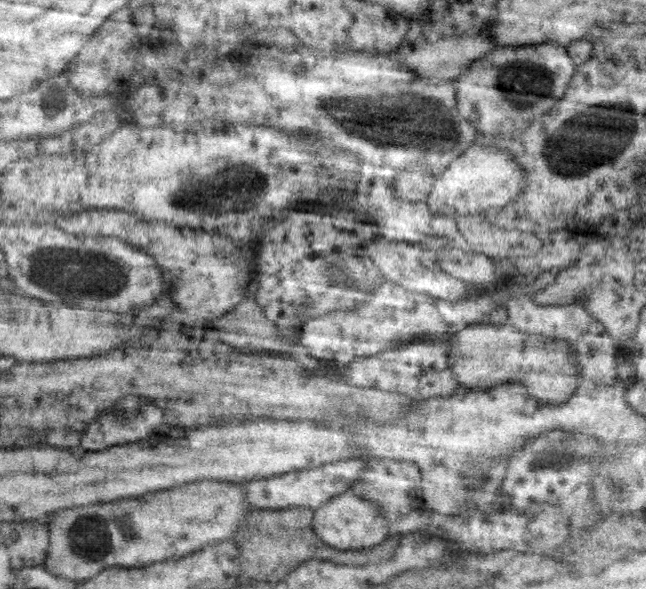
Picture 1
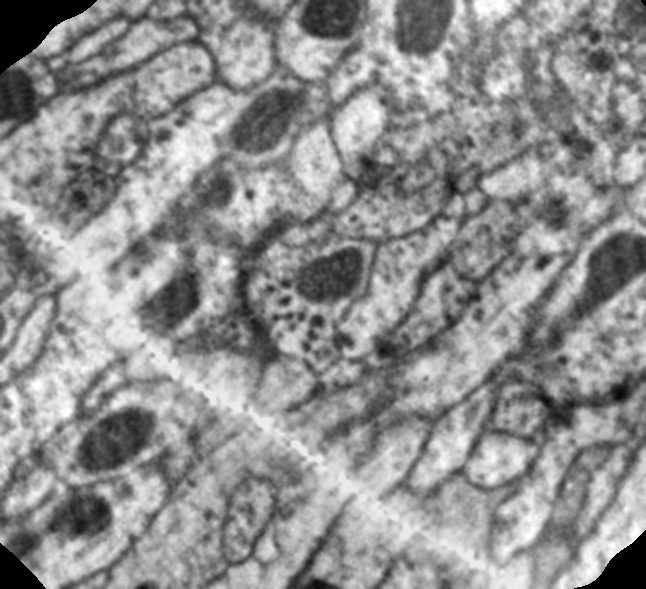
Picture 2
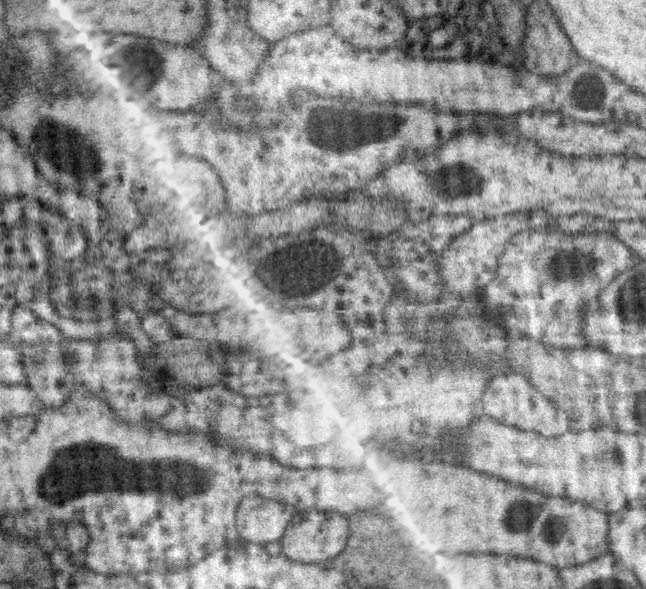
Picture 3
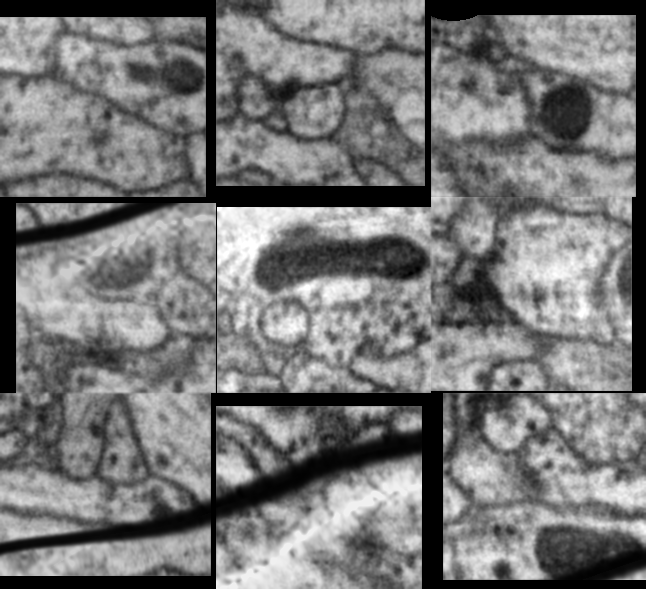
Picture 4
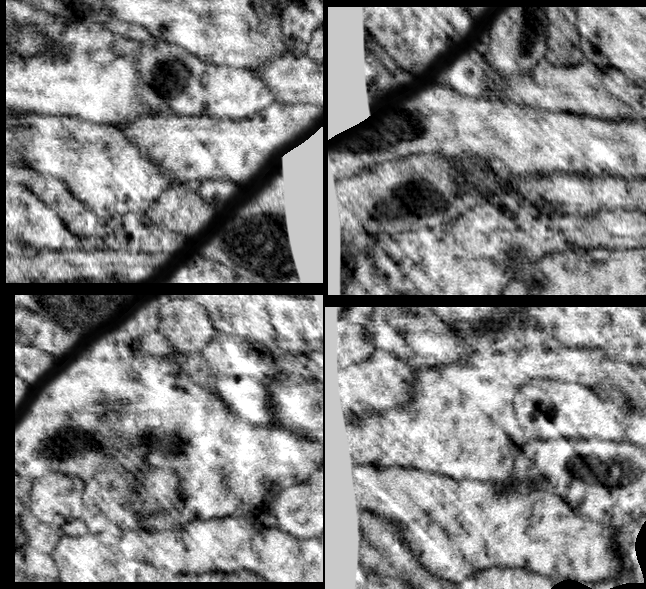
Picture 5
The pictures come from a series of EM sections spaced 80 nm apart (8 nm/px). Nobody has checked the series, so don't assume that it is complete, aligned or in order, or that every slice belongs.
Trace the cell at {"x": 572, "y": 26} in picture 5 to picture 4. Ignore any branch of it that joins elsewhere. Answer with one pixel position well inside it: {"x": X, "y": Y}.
{"x": 122, "y": 462}

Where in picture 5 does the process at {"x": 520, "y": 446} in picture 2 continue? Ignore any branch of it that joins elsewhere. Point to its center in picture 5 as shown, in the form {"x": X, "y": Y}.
{"x": 304, "y": 511}

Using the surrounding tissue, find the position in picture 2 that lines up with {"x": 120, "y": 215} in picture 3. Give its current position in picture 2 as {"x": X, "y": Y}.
{"x": 427, "y": 94}

